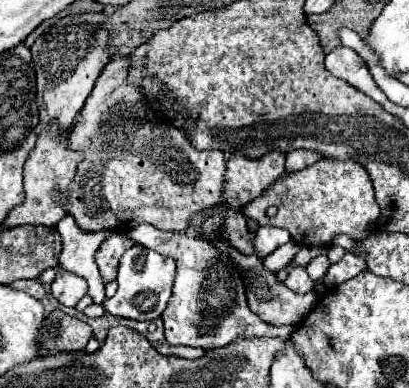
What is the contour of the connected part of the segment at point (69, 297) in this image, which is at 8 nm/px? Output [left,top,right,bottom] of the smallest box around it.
[50,269,88,307]

